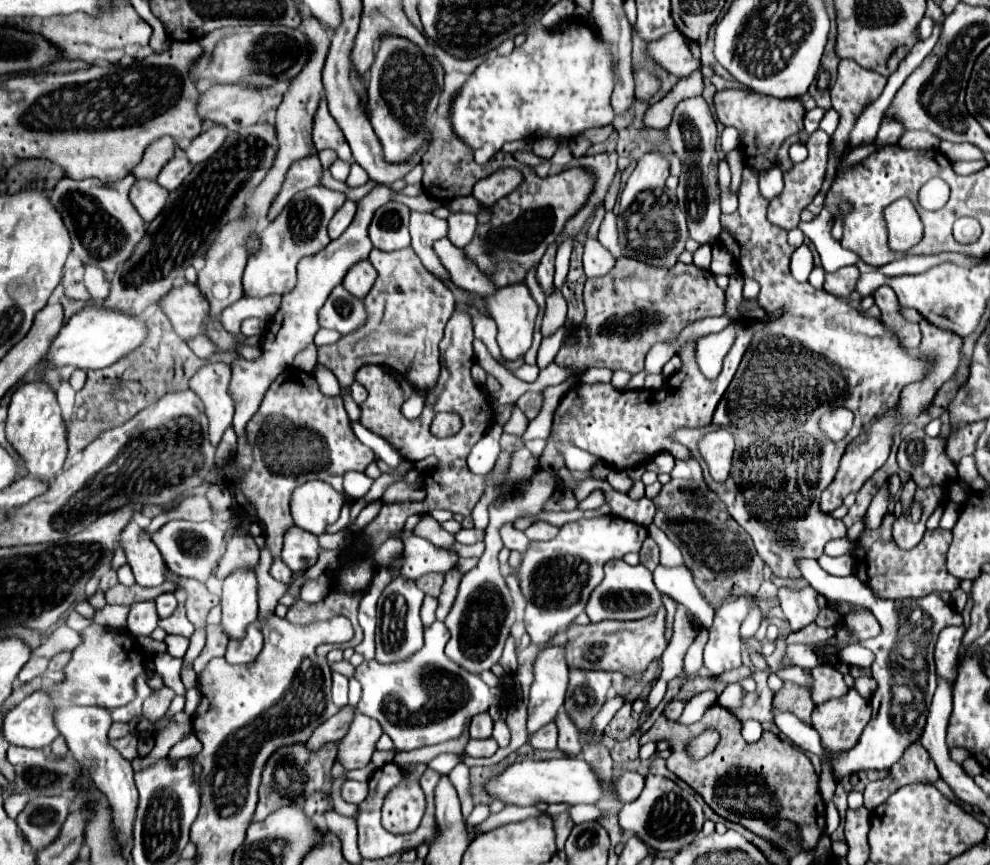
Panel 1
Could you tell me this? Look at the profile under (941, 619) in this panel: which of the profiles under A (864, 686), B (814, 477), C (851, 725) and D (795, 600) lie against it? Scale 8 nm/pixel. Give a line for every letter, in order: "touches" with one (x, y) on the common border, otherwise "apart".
A: touches (876, 686)
B: touches (802, 558)
C: touches (855, 742)
D: touches (813, 589)

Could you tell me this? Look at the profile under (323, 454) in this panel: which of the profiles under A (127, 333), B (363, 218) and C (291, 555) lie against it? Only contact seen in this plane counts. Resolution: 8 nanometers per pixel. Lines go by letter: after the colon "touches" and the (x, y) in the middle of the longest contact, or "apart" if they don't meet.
A: apart
B: touches (255, 412)
C: touches (282, 540)

